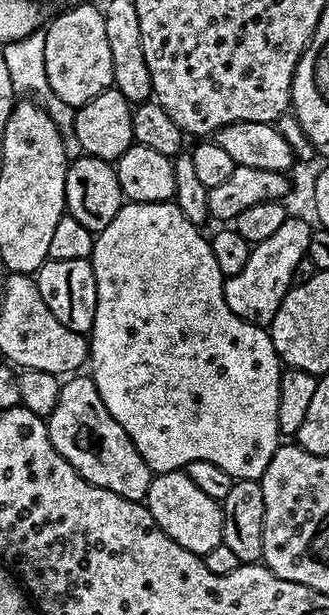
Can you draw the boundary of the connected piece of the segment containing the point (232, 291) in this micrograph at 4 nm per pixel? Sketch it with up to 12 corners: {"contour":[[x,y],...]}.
{"contour":[[287,217],[224,282],[228,309],[269,328],[307,258],[312,227]]}

